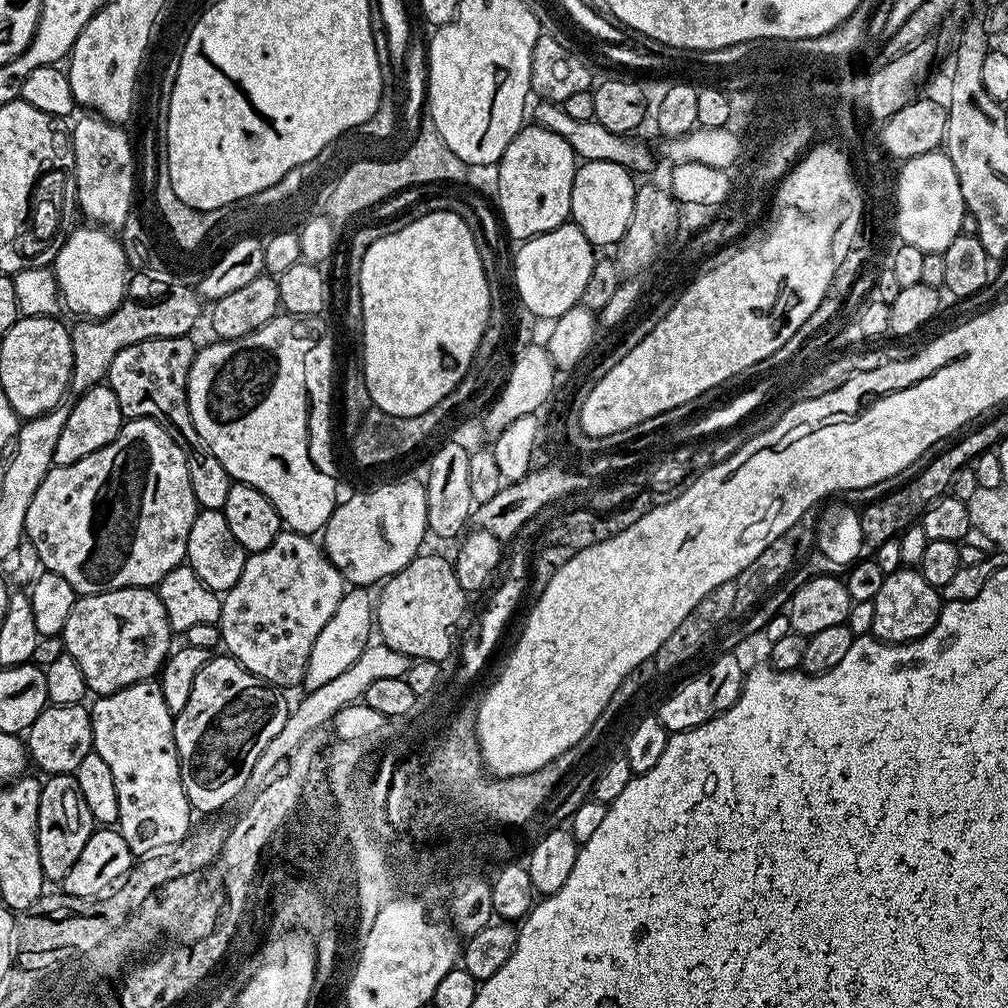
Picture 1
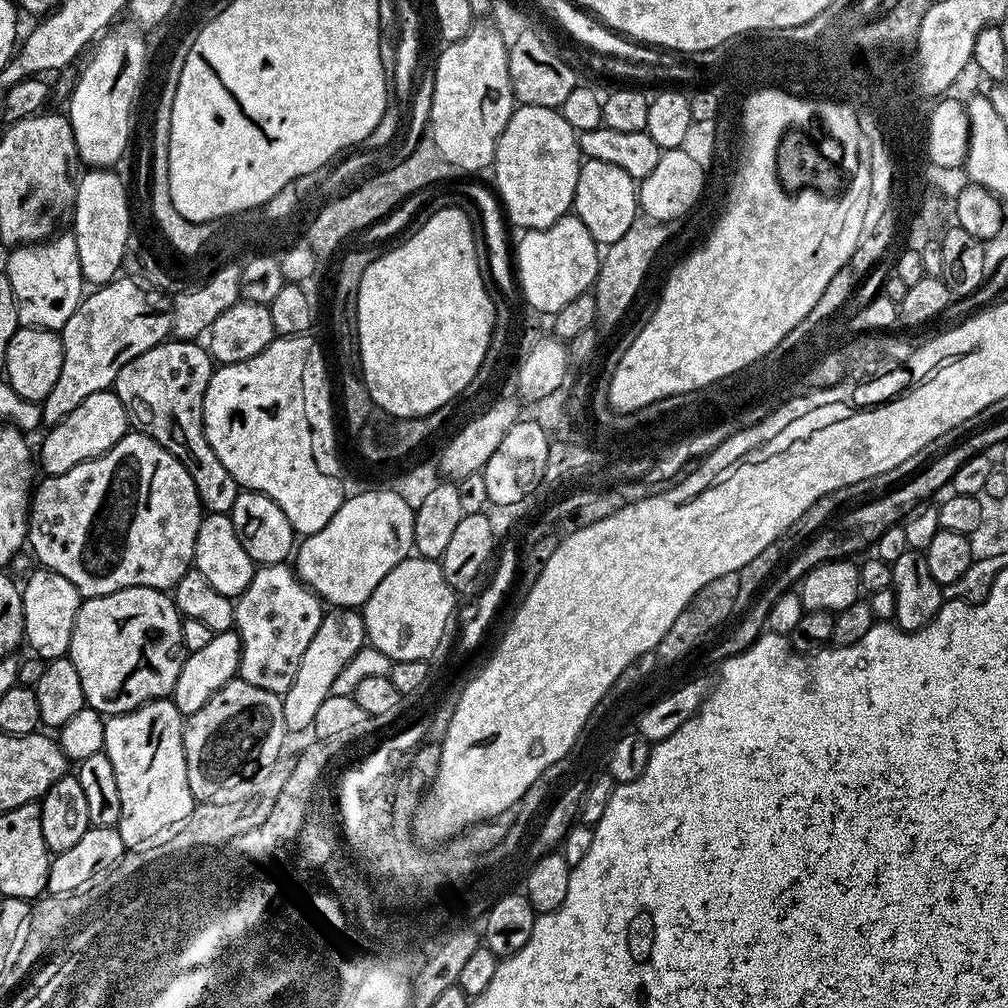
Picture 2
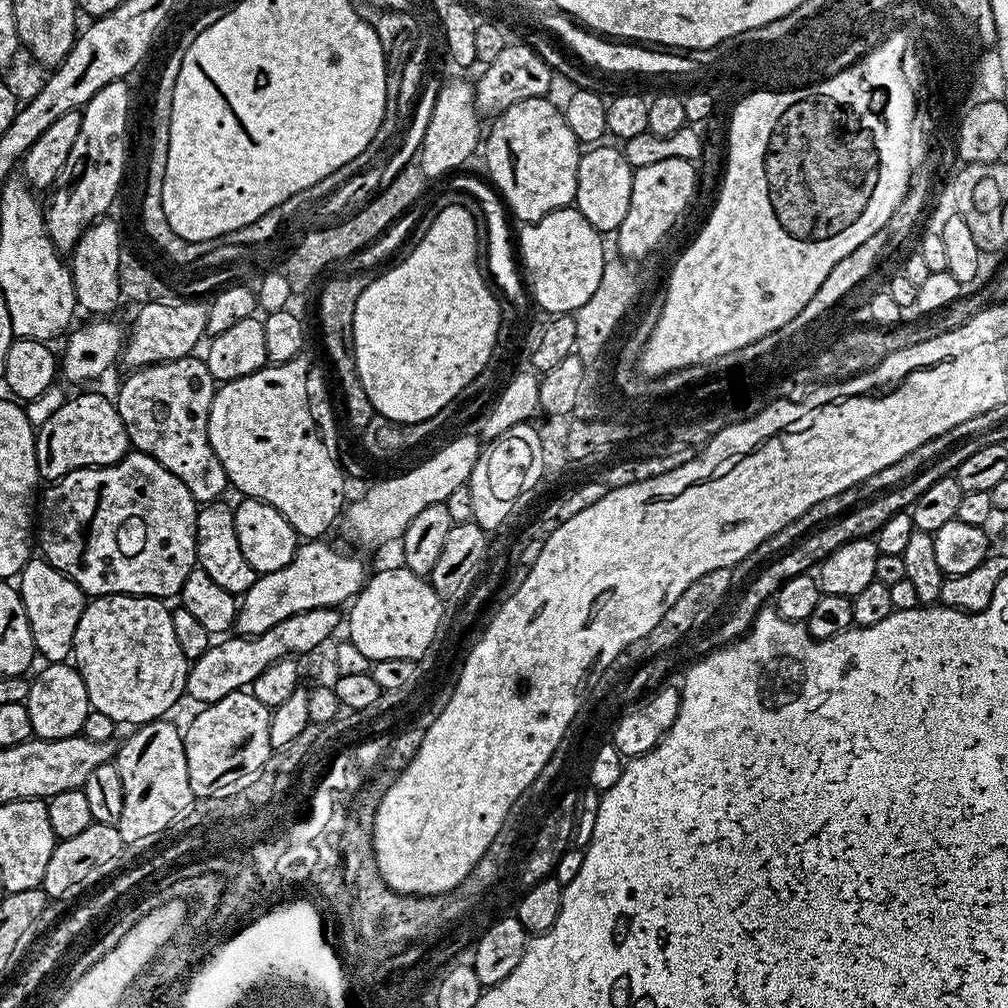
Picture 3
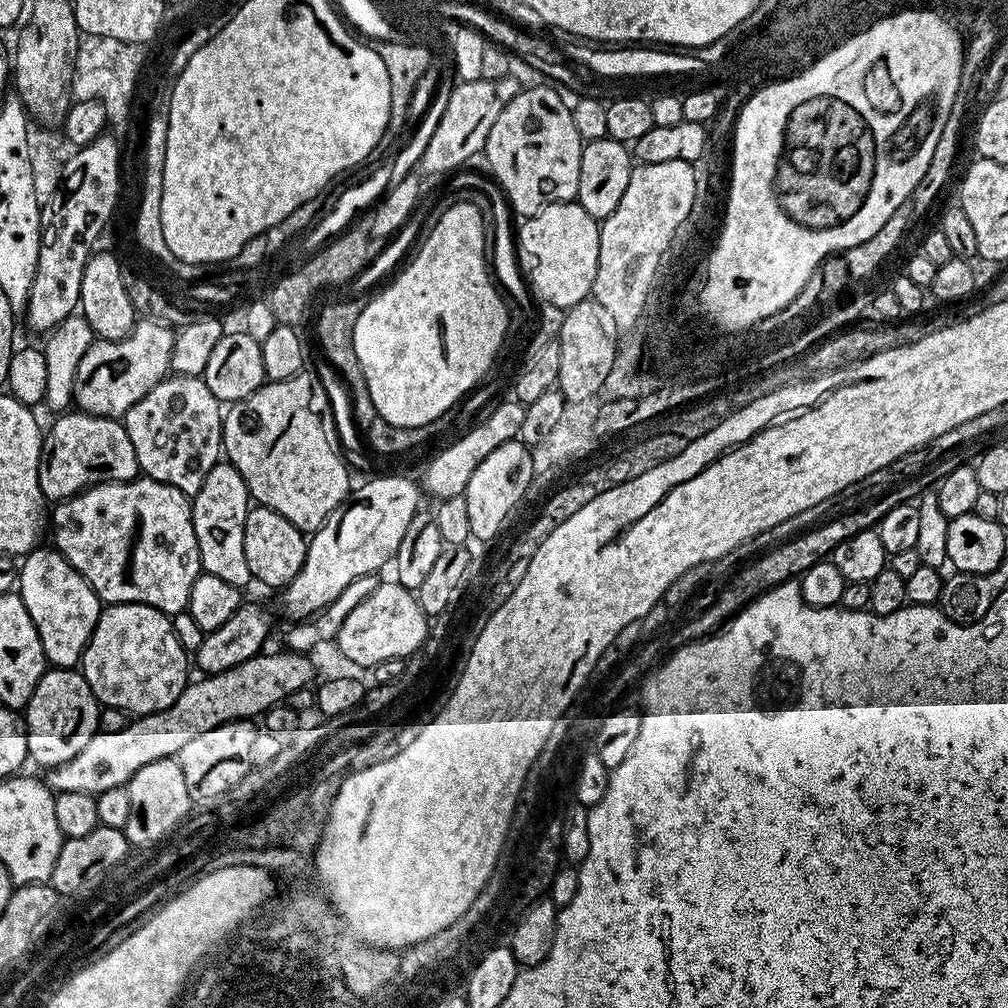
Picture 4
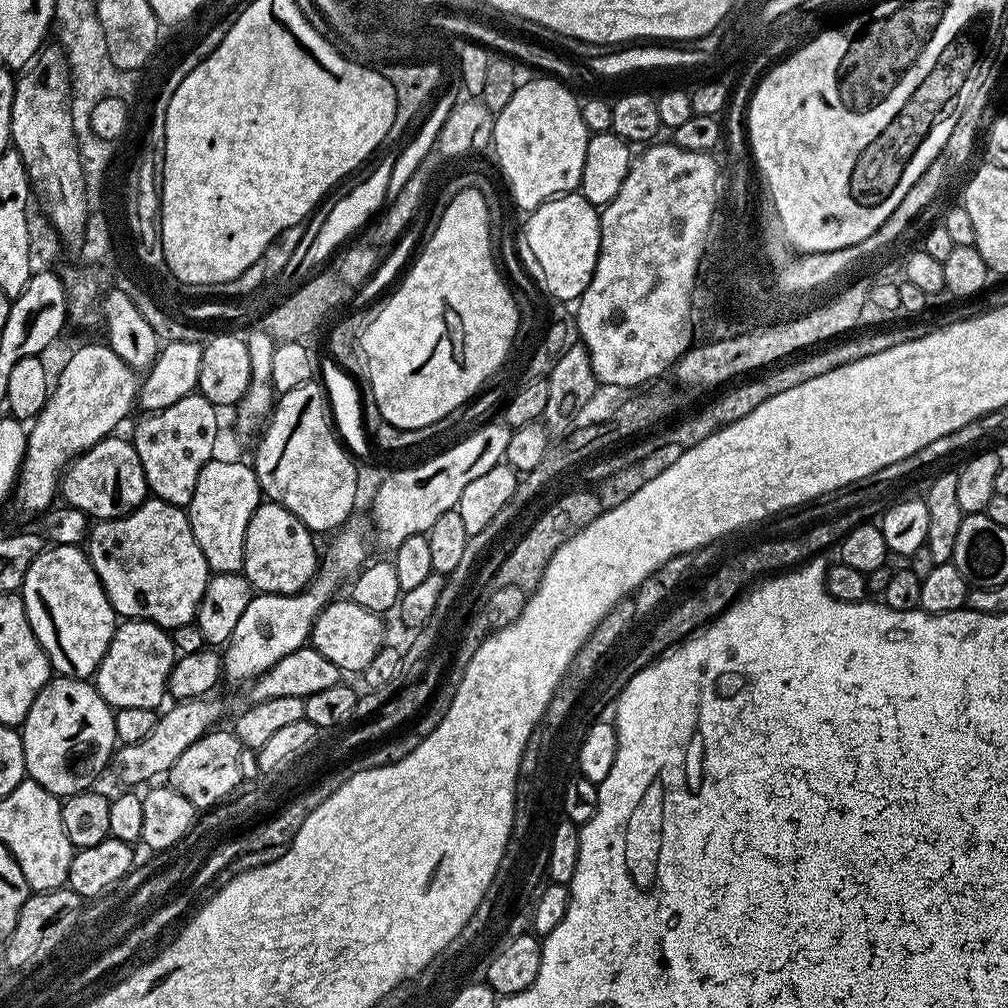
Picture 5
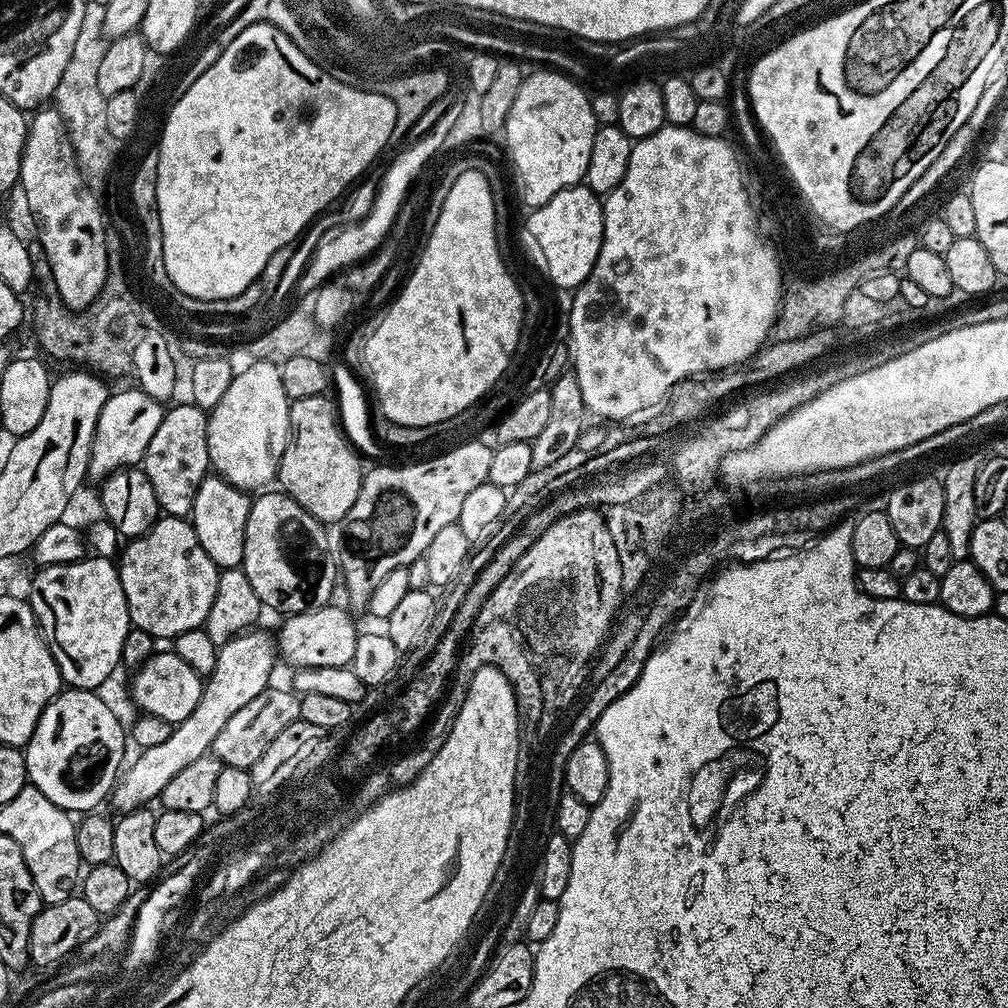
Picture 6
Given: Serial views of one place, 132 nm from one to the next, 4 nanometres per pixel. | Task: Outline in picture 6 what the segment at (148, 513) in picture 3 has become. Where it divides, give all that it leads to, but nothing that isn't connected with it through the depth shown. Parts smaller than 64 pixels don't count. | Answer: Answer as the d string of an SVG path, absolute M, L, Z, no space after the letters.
M167 514L161 515L146 534L133 536L123 545L118 571L131 627L142 629L157 641L171 641L203 625L210 606L214 606L221 573L210 554L202 550L191 523L183 516Z

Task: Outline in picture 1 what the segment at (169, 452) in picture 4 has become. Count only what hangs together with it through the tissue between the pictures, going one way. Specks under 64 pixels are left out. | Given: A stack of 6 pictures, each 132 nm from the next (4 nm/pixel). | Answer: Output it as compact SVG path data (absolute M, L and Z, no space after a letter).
M191 335L154 338L126 346L126 350L118 350L118 354L114 354L114 362L110 362L106 383L114 390L114 398L118 398L118 406L125 420L150 418L158 422L158 426L162 426L166 434L174 438L174 442L178 442L182 454L186 454L190 486L194 490L197 505L200 508L223 509L226 494L230 494L230 486L234 481L228 475L226 466L222 466L206 442L202 442L190 418L188 371L198 351L198 344L192 339Z

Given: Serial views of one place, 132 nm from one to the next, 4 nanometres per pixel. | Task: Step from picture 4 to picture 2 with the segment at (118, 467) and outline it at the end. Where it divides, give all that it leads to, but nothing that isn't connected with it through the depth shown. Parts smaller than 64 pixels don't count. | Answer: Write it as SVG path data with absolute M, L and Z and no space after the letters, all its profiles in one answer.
M109 390L98 394L90 394L90 398L78 402L76 409L70 410L70 414L66 414L66 418L62 418L62 422L51 425L47 431L44 441L40 444L40 454L38 450L38 464L39 467L40 464L44 467L44 470L42 470L44 476L57 476L58 474L66 474L66 470L74 470L74 466L78 466L82 462L93 460L109 452L123 436L128 435L130 421L126 414L126 406L122 406L118 394L115 390Z

